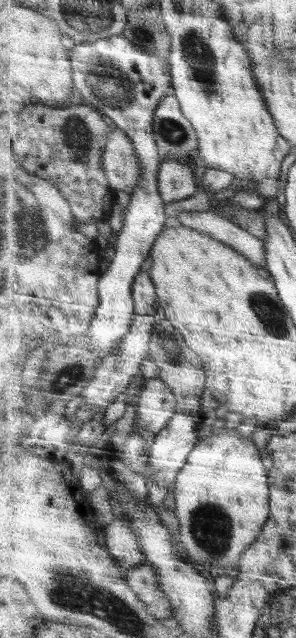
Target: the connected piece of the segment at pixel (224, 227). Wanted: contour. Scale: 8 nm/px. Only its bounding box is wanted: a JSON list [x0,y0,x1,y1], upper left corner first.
[178,211,269,269]

